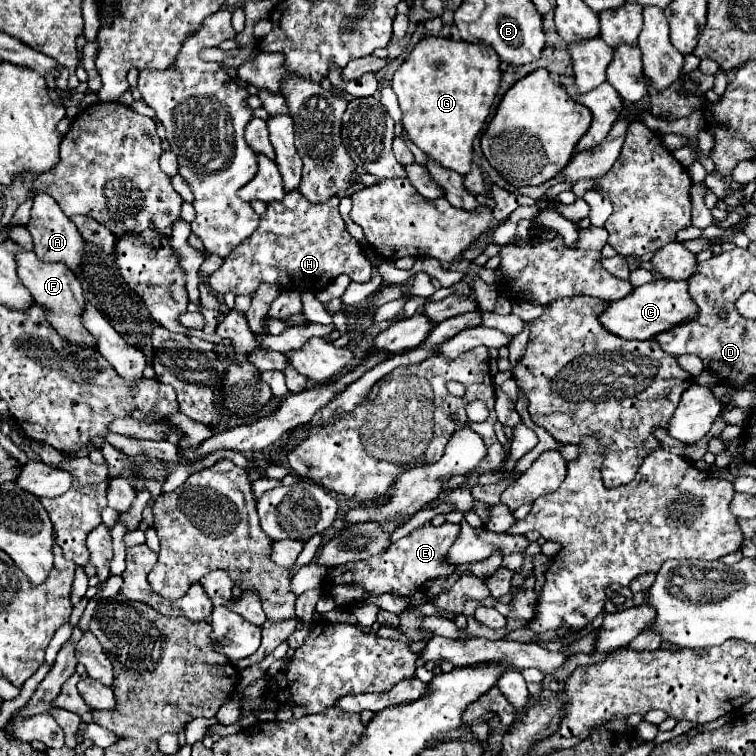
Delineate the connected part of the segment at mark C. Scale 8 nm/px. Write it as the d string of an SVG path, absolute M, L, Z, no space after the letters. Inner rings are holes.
M656 279L650 281L638 289L630 297L624 297L622 301L610 303L610 309L606 309L600 317L604 329L610 333L622 337L622 339L650 339L664 331L670 331L674 325L694 321L698 317L698 305L692 301L688 293L686 281L670 281L670 279Z

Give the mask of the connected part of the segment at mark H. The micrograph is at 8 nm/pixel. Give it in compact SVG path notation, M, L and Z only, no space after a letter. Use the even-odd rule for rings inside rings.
M298 191L286 193L284 201L274 201L266 207L262 219L258 229L224 259L224 265L216 273L208 277L210 289L216 295L228 291L252 295L260 283L318 293L342 273L356 283L364 283L372 277L372 263L368 263L358 241L344 227L338 213L338 199L312 205Z

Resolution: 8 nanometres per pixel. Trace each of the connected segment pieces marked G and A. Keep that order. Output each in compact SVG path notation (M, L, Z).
M426 37L392 77L406 137L432 161L460 175L470 173L472 143L482 131L500 87L500 61L490 45Z
M36 191L28 231L34 237L34 253L42 261L64 263L74 275L80 275L80 263L82 263L82 255L84 255L84 239L78 233L76 225L58 209L58 205L54 205L54 199L42 191Z

